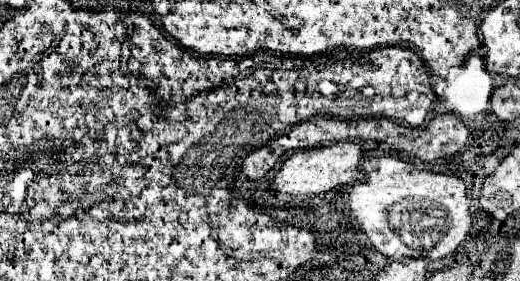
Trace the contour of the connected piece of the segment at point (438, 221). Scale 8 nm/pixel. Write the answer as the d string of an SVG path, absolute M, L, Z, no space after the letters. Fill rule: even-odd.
M383 156L364 161L361 165L366 180L352 186L350 192L350 208L362 228L366 230L372 246L384 256L392 254L394 258L446 258L456 252L456 248L468 238L472 230L472 214L468 210L466 186L460 178L440 172L420 170L414 164L392 156ZM406 230L402 246L400 240L392 244L390 234L402 234ZM408 254L408 256L406 256Z

